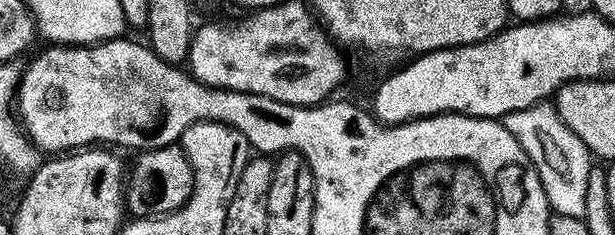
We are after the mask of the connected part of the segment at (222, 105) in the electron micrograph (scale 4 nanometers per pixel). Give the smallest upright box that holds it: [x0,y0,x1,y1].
[17,39,271,154]

